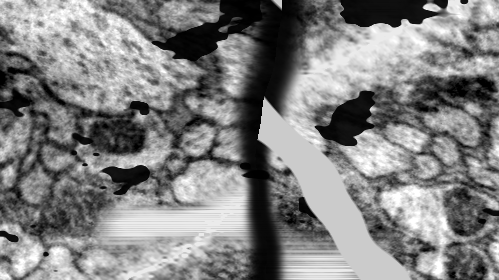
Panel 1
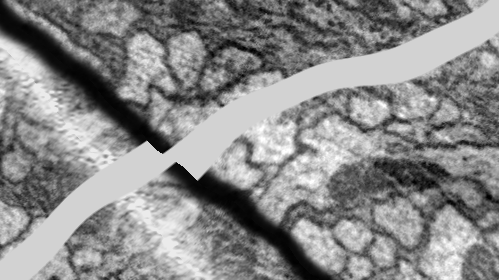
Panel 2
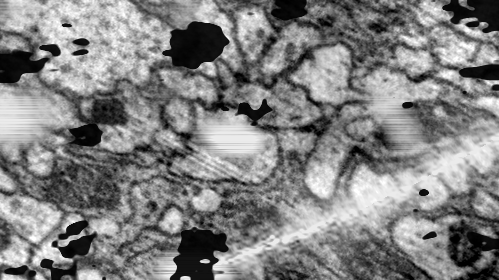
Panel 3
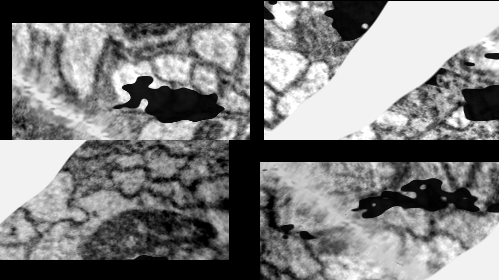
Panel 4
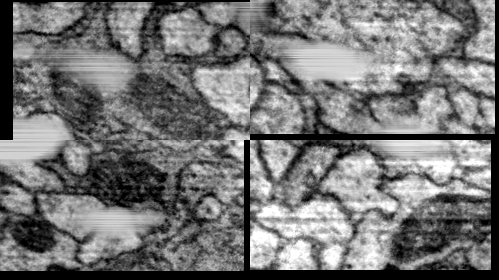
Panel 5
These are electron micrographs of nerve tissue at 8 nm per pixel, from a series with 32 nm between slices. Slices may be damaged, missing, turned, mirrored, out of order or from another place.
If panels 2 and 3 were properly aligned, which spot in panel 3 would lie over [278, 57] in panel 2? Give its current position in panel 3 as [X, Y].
[338, 28]

